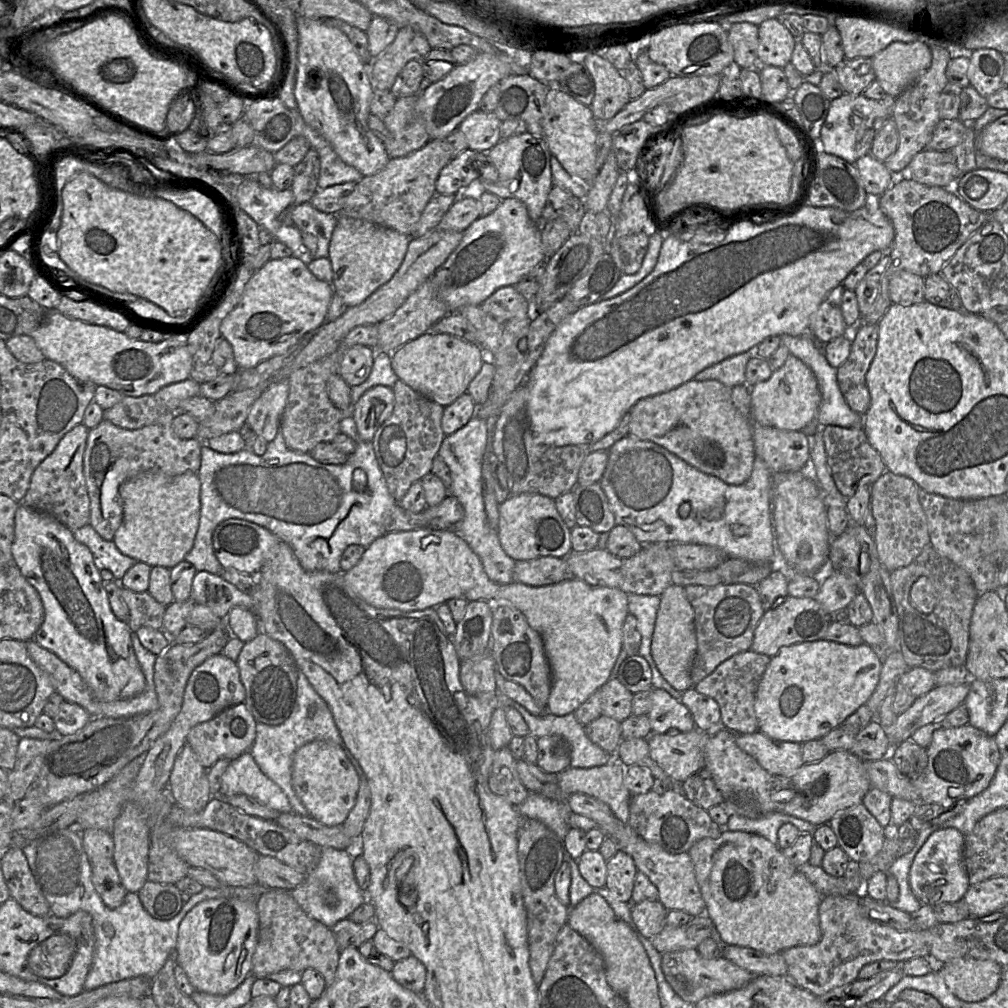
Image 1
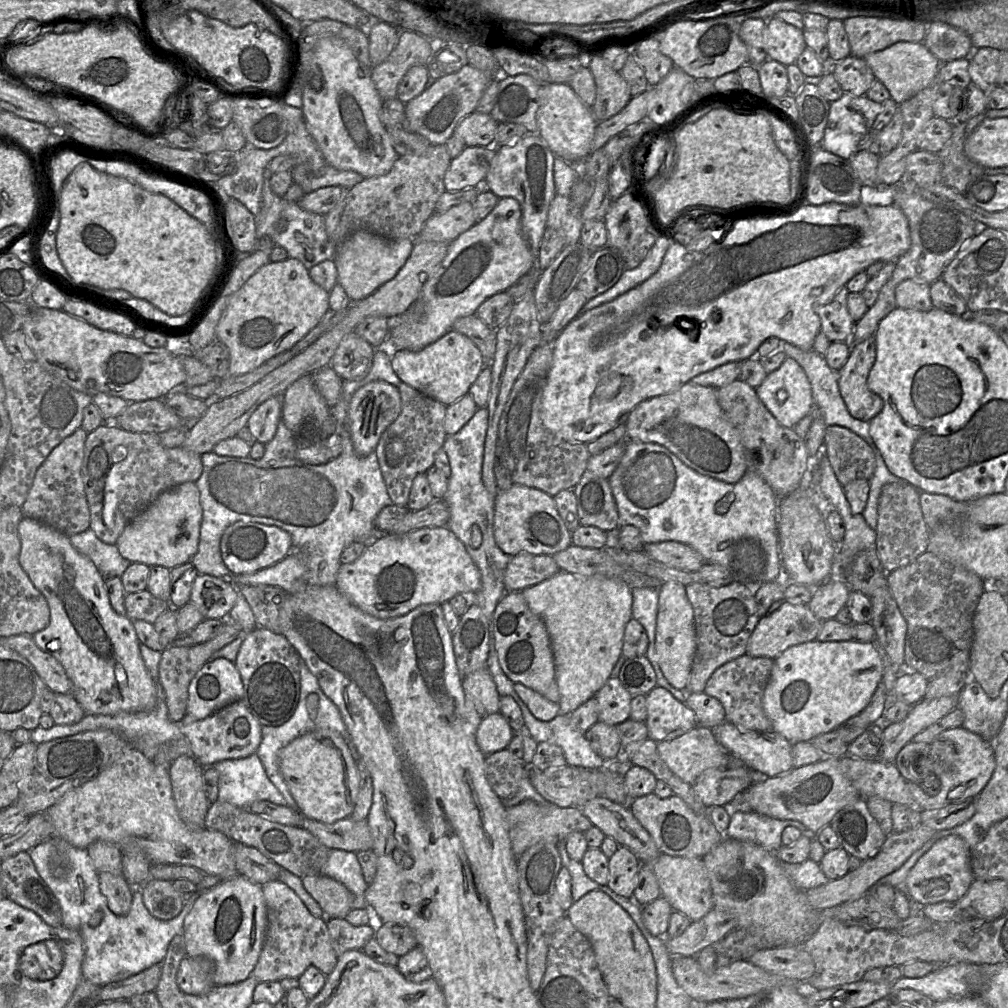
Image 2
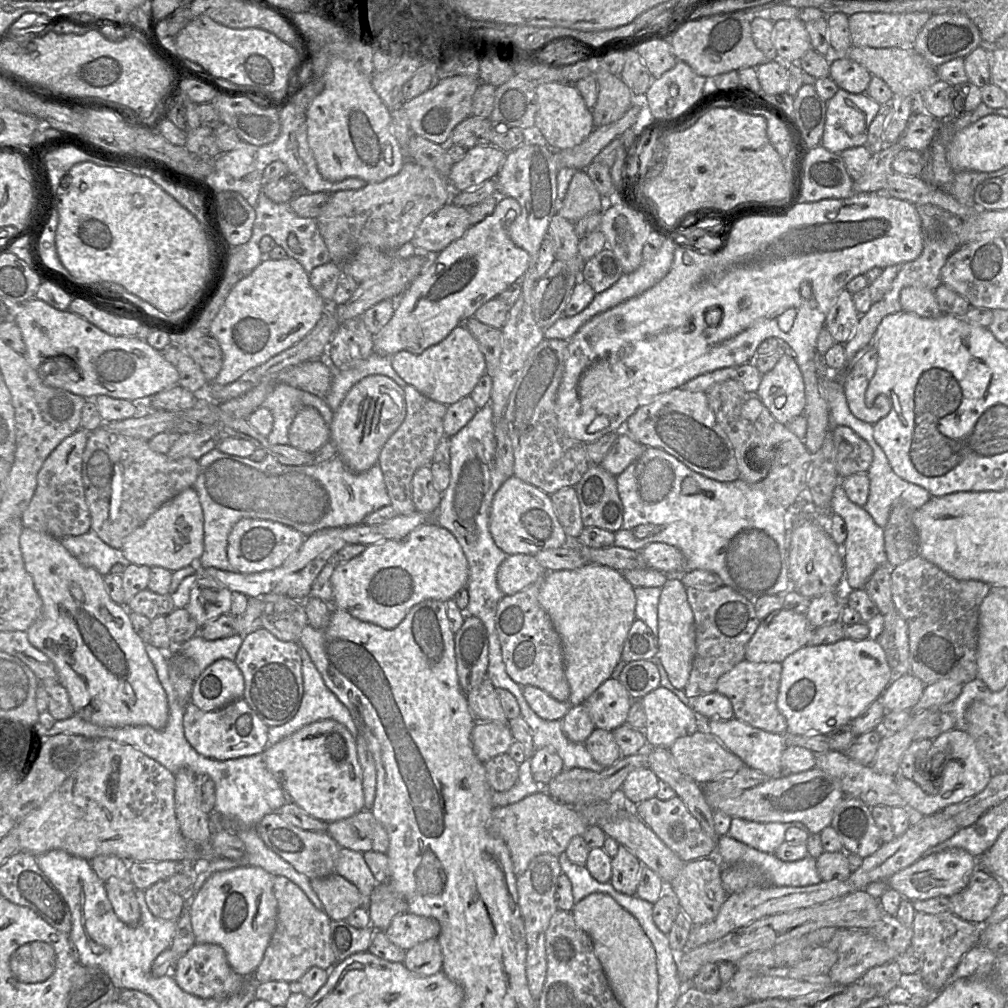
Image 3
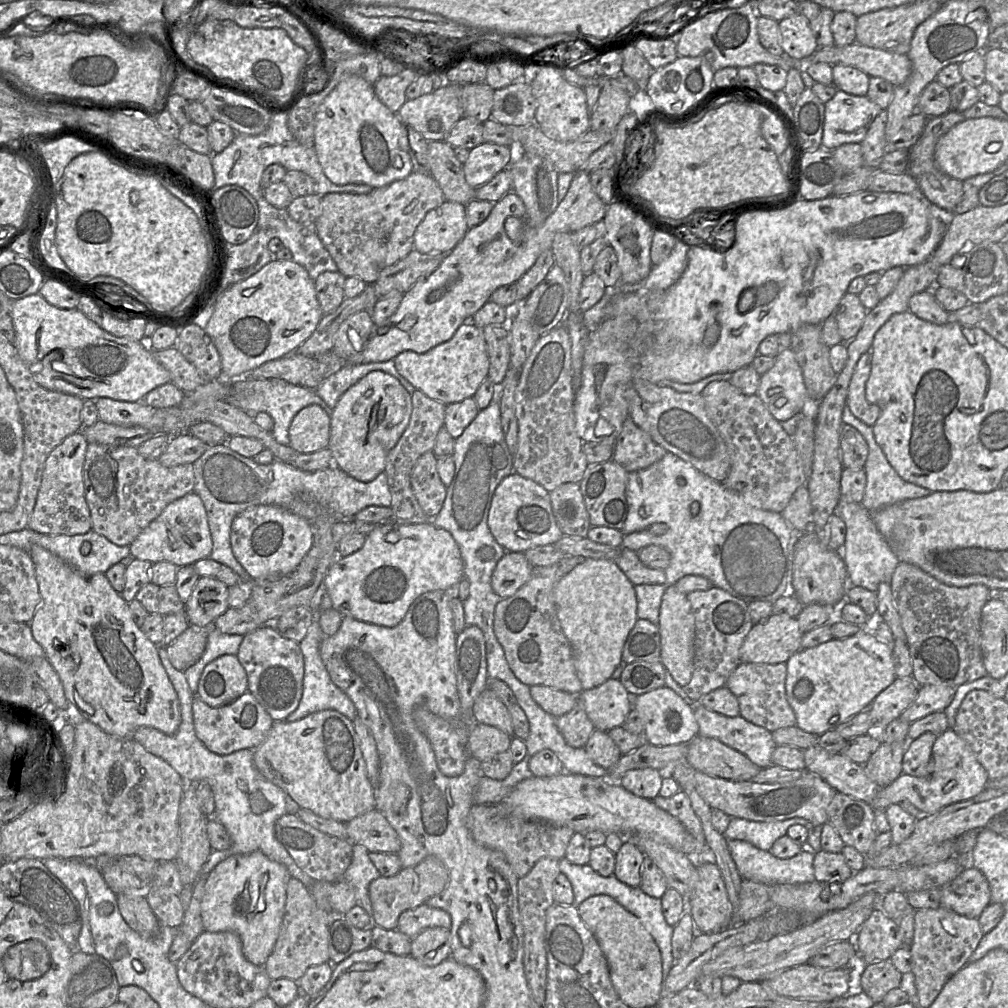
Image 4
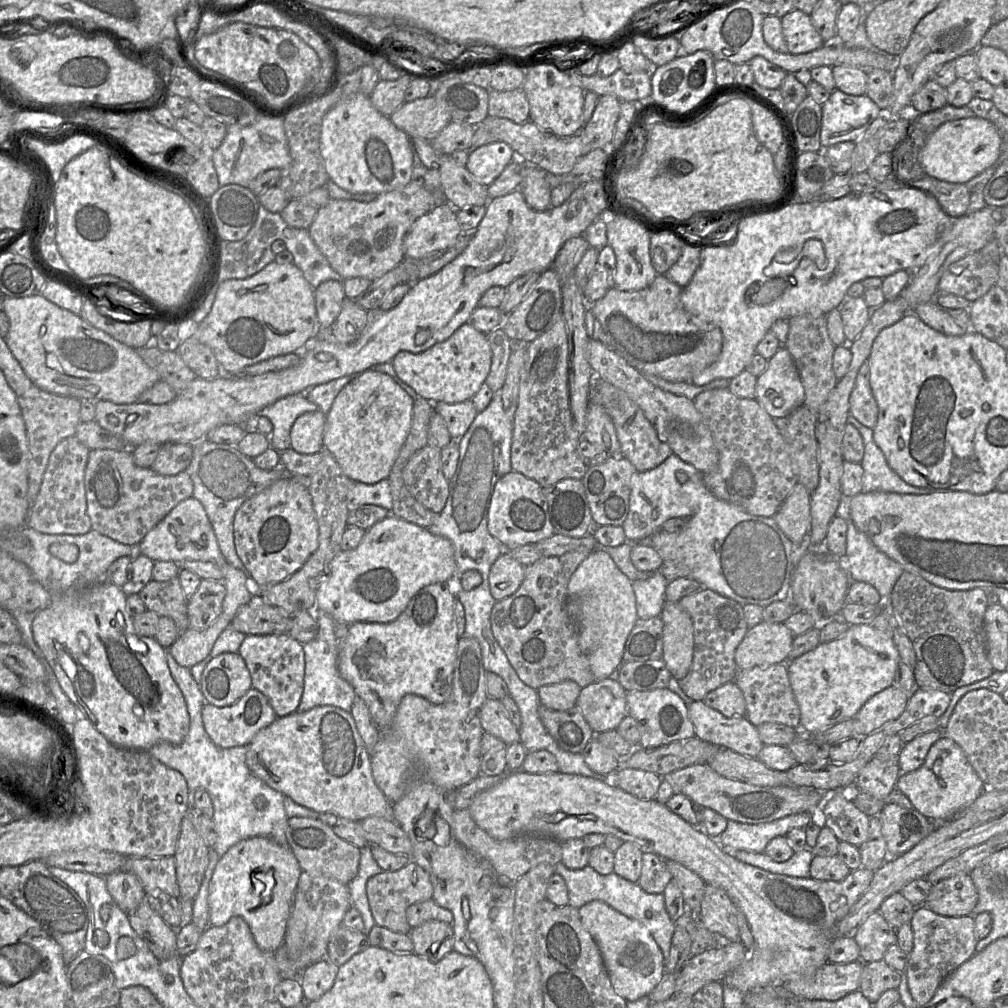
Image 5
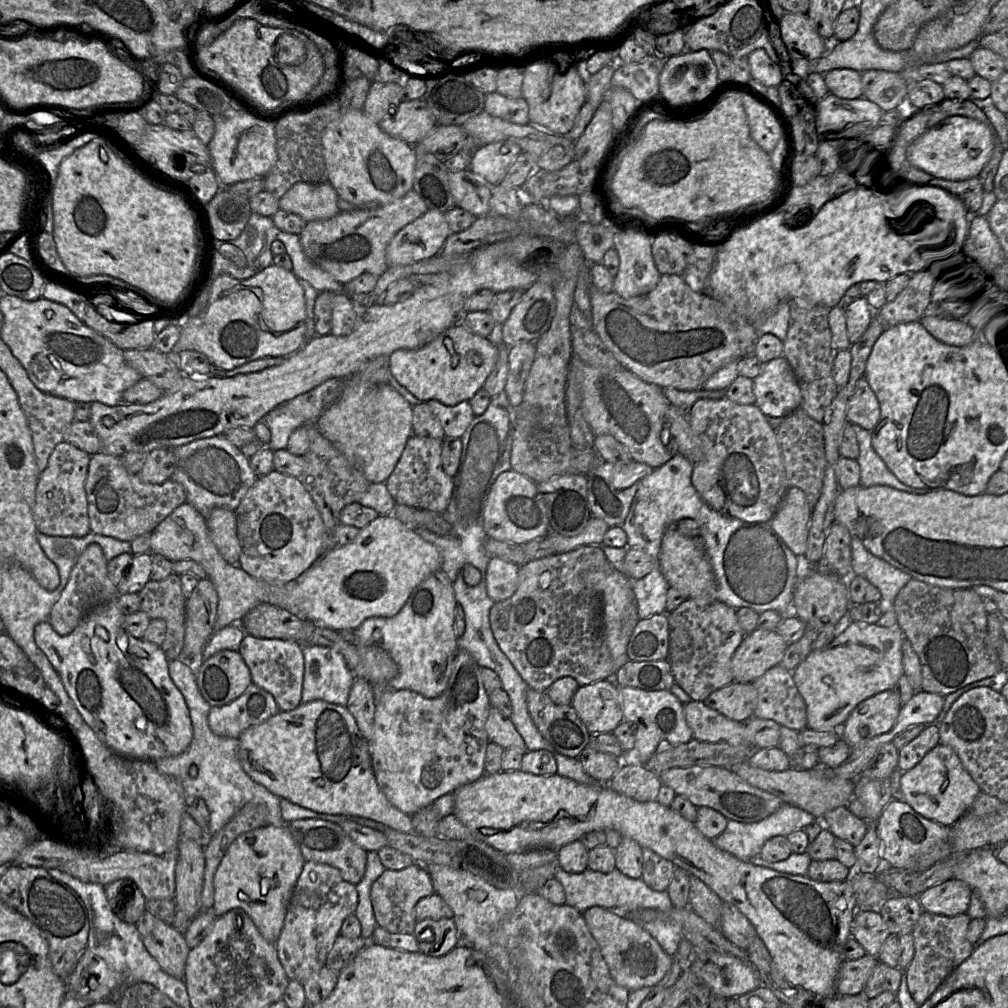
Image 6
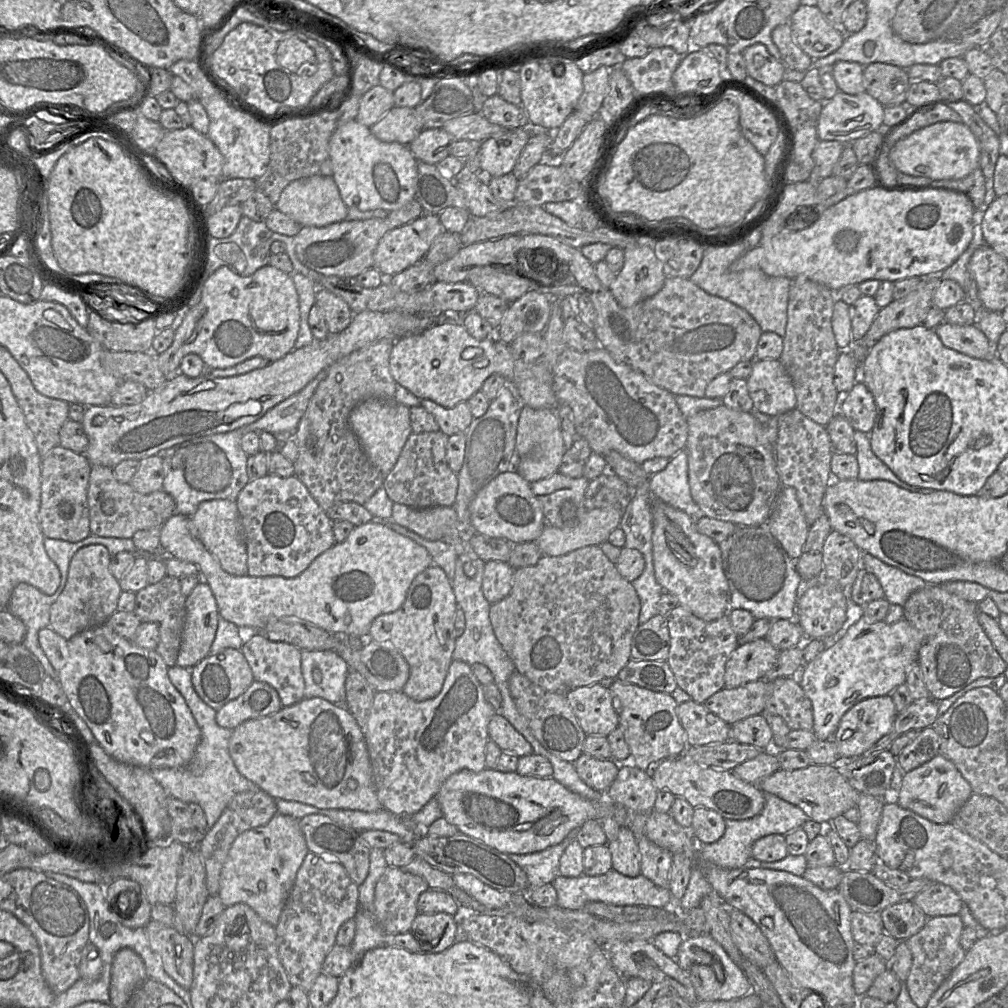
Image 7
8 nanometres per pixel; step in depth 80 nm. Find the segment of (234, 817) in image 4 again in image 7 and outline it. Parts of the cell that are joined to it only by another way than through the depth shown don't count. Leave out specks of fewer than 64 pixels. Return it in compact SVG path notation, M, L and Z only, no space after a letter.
M174 665L168 668L168 676L190 708L200 728L201 739L195 754L187 763L174 768L147 769L166 790L168 796L180 799L185 803L198 803L205 812L207 828L210 829L235 795L245 791L259 790L260 788L244 777L236 768L229 753L229 740L233 730L223 728L217 724L217 710L206 704L194 689L191 668Z

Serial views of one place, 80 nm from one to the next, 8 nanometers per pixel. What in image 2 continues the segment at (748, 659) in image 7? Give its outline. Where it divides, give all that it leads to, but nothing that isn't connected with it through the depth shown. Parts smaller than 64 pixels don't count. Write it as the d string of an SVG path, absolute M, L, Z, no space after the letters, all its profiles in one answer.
M784 601L774 612L762 616L749 638L746 654L752 657L776 659L789 647L814 641L823 621L818 619L808 605L795 605Z

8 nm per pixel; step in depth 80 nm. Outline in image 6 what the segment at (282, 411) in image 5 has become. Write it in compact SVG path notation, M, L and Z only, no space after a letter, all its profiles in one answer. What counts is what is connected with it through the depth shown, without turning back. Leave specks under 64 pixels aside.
M280 405L269 411L263 419L271 432L271 439L267 445L271 450L286 449L291 433L304 425L304 418L281 412Z

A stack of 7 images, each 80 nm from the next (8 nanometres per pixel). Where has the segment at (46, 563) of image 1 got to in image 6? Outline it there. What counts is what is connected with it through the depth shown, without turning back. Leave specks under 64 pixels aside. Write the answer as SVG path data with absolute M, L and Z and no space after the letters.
M118 598L90 610L68 635L58 634L49 620L34 628L36 645L58 673L83 720L114 752L129 758L158 760L183 753L193 738L193 727L184 696L169 676L168 659L161 646L136 638L125 629Z

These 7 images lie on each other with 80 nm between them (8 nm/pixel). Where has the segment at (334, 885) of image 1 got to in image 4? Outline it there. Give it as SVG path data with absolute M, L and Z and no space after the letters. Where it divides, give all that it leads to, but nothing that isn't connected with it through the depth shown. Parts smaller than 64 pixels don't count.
M353 845L352 861L343 879L353 887L357 906L362 907L372 921L373 908L369 897L369 885L379 876L379 871L369 858L369 851L363 845Z

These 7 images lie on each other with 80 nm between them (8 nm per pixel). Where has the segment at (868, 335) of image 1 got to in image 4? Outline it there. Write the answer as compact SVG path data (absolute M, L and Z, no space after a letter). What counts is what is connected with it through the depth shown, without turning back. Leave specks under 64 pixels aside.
M865 352L859 358L851 377L846 405L852 414L869 426L873 426L880 416L881 409L871 404L865 397L865 386L871 371L871 352Z

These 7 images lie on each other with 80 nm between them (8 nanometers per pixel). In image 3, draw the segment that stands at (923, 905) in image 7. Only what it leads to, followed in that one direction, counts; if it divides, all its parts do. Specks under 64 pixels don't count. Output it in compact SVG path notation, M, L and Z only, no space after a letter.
M977 867L968 885L949 897L950 911L962 920L984 925L1003 894L997 879Z

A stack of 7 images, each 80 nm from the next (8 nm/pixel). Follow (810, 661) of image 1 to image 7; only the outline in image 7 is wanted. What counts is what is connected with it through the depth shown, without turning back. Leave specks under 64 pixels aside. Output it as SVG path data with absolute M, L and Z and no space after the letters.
M862 615L832 647L825 649L814 660L804 664L798 674L798 683L812 703L812 731L817 739L833 739L842 716L860 701L870 697L891 695L897 686L906 683L909 666L917 661L922 642L923 634L906 619L886 623L870 621Z

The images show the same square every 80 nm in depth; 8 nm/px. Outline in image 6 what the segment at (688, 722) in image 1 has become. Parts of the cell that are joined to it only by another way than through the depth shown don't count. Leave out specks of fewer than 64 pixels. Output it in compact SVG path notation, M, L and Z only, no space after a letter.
M619 687L623 721L636 725L633 760L644 764L656 752L667 745L678 745L693 738L683 714L683 703L670 691L646 691L639 688Z

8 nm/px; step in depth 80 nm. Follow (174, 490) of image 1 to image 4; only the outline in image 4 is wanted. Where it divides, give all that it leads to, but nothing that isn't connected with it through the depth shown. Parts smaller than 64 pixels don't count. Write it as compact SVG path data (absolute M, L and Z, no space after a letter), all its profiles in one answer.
M194 492L171 502L129 545L132 558L151 563L170 562L178 567L193 565L209 557L212 538L201 498Z

